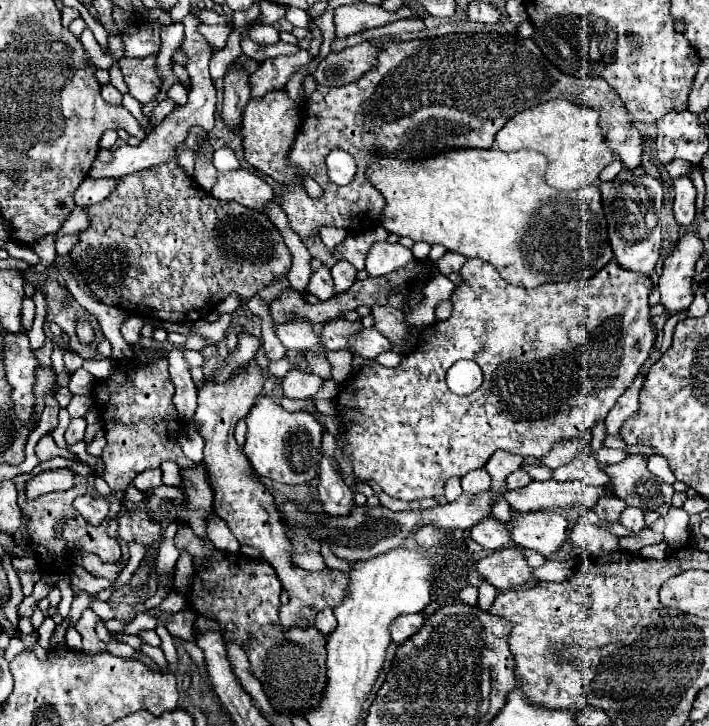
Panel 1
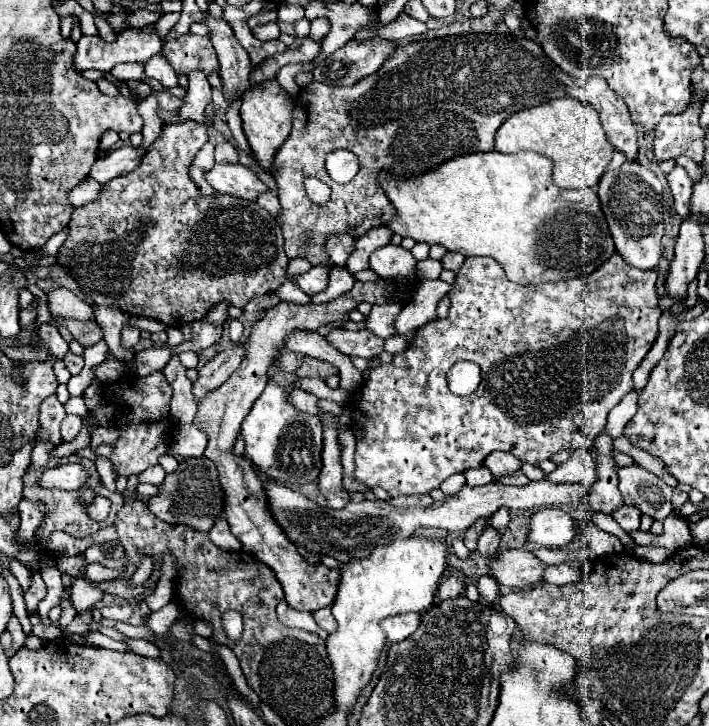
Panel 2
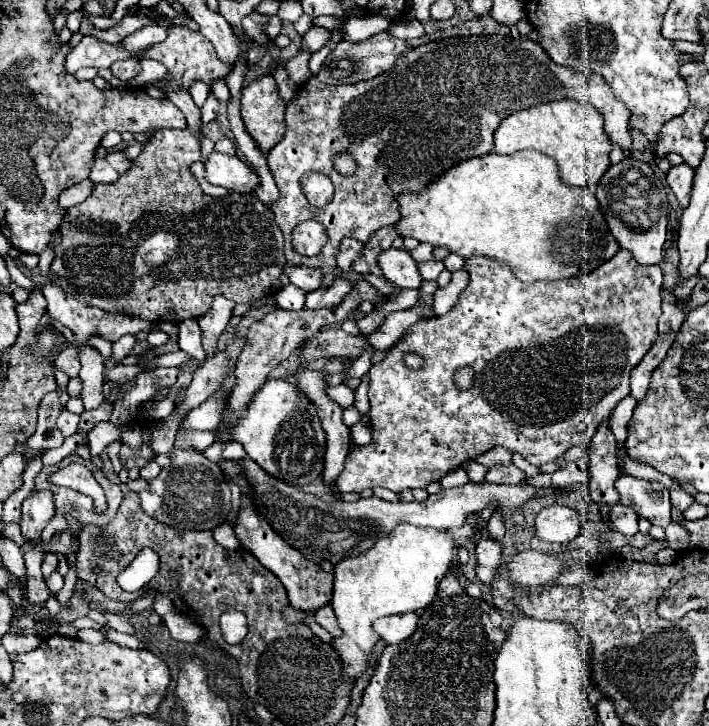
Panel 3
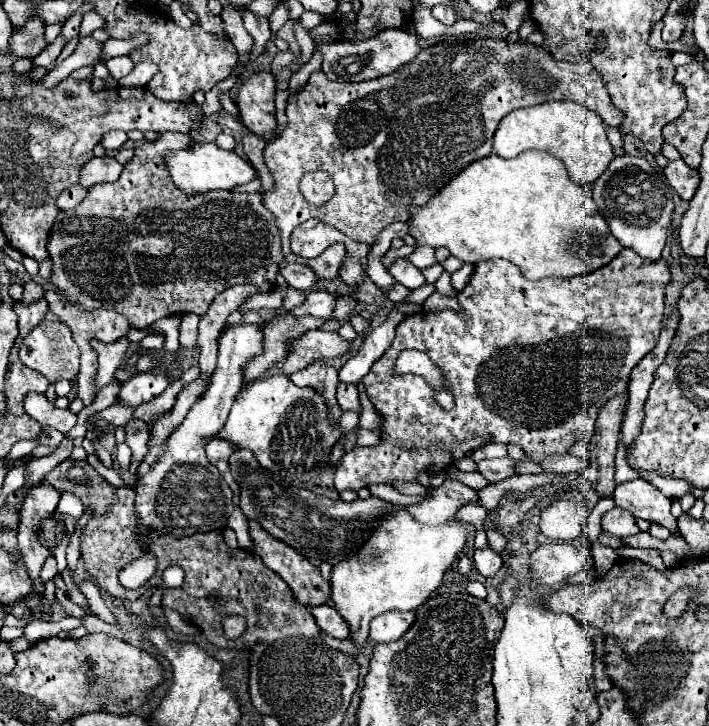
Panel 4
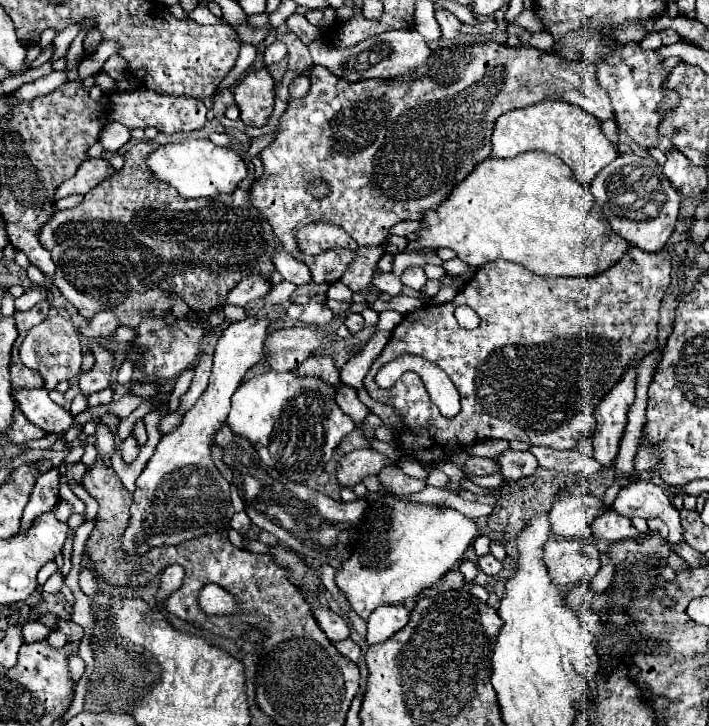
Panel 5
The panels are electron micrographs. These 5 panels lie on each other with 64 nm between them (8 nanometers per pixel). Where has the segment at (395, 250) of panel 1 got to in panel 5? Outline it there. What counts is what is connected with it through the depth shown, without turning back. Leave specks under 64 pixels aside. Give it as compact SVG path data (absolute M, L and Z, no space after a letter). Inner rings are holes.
M406 268L406 270L402 272L400 280L402 280L404 286L410 286L410 288L414 288L414 290L420 290L420 288L426 284L428 278L426 278L426 274L424 274L422 268Z

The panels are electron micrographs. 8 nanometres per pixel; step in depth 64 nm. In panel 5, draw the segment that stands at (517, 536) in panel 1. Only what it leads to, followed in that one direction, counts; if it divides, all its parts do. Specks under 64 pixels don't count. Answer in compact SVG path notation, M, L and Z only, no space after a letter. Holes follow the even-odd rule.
M570 496L552 504L548 520L550 532L560 538L584 538L592 536L590 524L604 512L602 504L594 496Z

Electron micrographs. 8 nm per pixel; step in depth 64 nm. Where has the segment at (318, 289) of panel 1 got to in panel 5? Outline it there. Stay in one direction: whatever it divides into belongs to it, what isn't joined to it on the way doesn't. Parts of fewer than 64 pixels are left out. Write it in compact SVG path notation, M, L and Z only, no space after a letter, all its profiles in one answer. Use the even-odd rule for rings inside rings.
M284 248L280 252L276 252L274 266L282 274L282 278L286 282L292 282L294 286L304 286L304 284L310 284L312 282L312 274L306 268L306 264L294 260L290 254L286 254Z

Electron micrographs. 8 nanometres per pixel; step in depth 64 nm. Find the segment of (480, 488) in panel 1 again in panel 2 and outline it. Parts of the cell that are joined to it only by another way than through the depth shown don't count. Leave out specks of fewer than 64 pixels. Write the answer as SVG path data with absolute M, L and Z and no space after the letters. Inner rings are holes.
M478 468L478 470L468 470L466 474L466 486L484 486L484 484L490 484L490 482L494 482L494 478L492 478L492 474L490 474L490 470L488 468Z

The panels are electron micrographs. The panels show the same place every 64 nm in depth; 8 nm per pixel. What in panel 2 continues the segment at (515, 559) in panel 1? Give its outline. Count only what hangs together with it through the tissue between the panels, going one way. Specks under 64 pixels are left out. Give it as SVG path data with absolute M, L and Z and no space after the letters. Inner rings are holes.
M502 550L488 560L490 576L504 588L524 588L542 582L544 564L528 550Z

